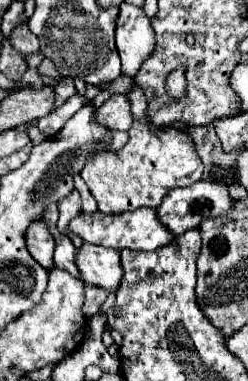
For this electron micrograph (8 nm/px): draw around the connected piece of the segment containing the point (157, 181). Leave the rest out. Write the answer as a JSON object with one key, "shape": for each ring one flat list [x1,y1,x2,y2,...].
{"shape":[[130,85,126,91,126,99,130,103,132,111,132,127,128,131,128,141,118,151,96,151,88,157,82,179,86,181,88,189,92,191,98,209,104,213,122,213,132,211,136,207,150,207,156,209,160,205,160,199,164,197,166,189,174,187,188,187,202,177,202,161,198,153,194,151,192,139,174,127,170,129,152,129,152,123,148,123,146,115,146,97,140,87]]}

